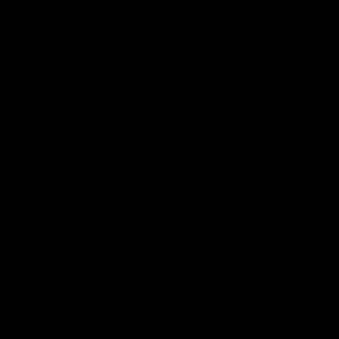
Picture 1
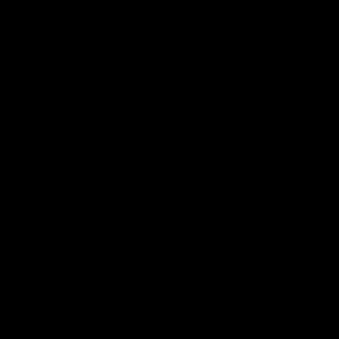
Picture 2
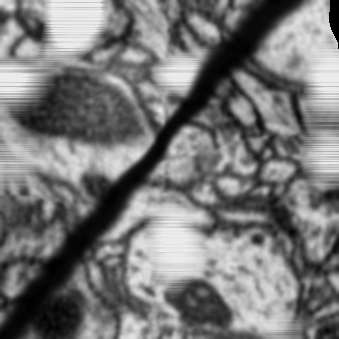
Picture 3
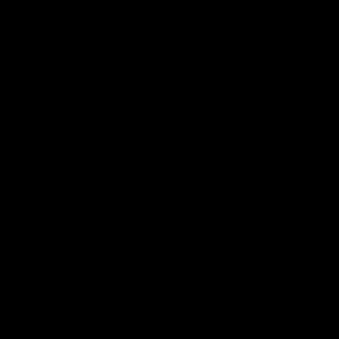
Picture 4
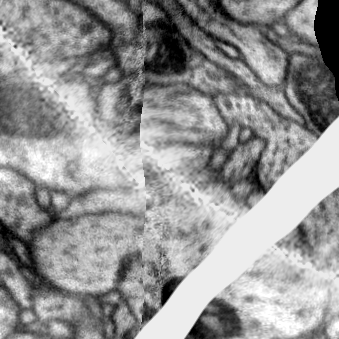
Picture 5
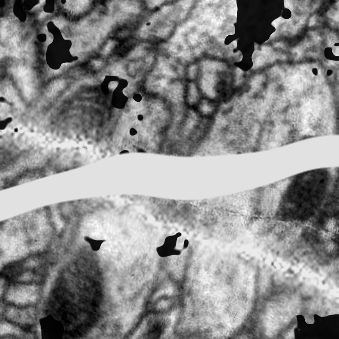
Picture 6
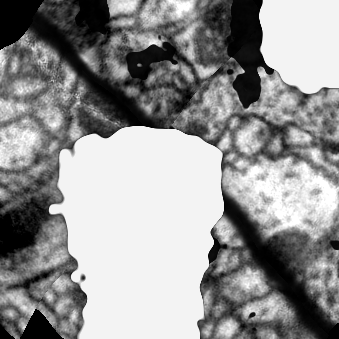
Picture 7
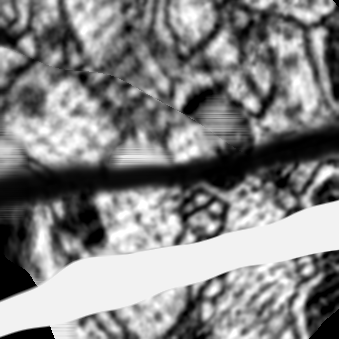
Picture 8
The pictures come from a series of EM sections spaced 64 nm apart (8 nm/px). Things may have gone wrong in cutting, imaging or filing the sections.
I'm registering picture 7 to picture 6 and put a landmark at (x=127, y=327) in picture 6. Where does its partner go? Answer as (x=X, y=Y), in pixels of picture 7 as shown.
(x=64, y=258)

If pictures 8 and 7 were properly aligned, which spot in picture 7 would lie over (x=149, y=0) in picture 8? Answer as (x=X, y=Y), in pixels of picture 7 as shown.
(x=20, y=189)

